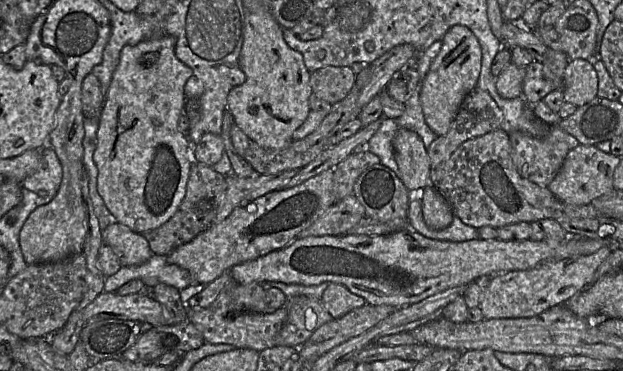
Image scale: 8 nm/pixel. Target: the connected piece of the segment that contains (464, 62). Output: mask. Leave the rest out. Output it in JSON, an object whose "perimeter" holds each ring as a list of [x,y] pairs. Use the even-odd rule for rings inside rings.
{"perimeter":[[[462,25],[450,28],[424,79],[420,95],[425,121],[437,136],[443,136],[449,131],[463,99],[477,85],[481,62],[481,47],[472,31]]]}

